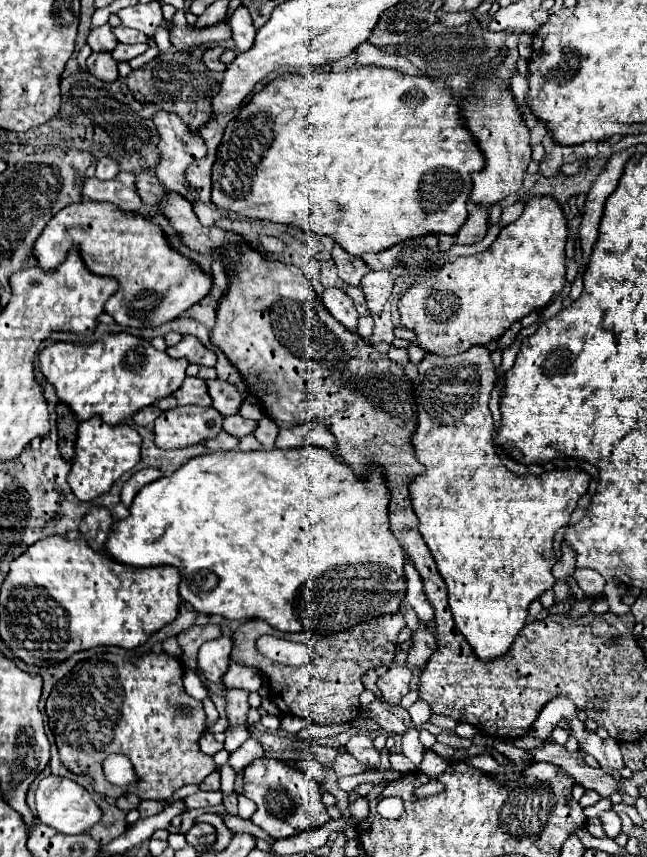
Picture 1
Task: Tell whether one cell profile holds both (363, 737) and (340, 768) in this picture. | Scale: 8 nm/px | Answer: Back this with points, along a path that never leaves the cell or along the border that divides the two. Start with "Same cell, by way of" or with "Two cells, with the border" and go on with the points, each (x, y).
Two cells, with the border (343, 750), (348, 752), (348, 754), (354, 756), (356, 760), (359, 760), (360, 762), (363, 762), (365, 765), (369, 765), (369, 767), (374, 768)

